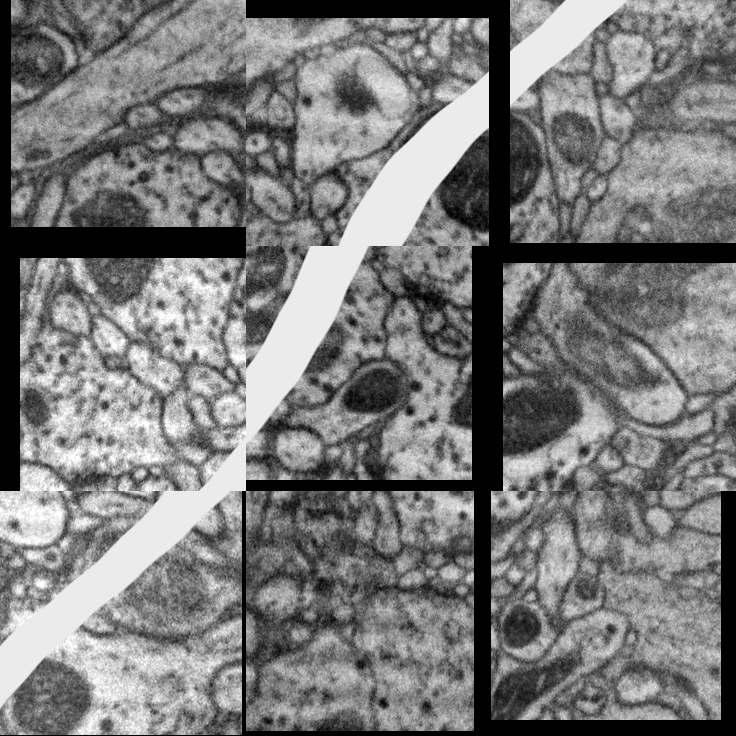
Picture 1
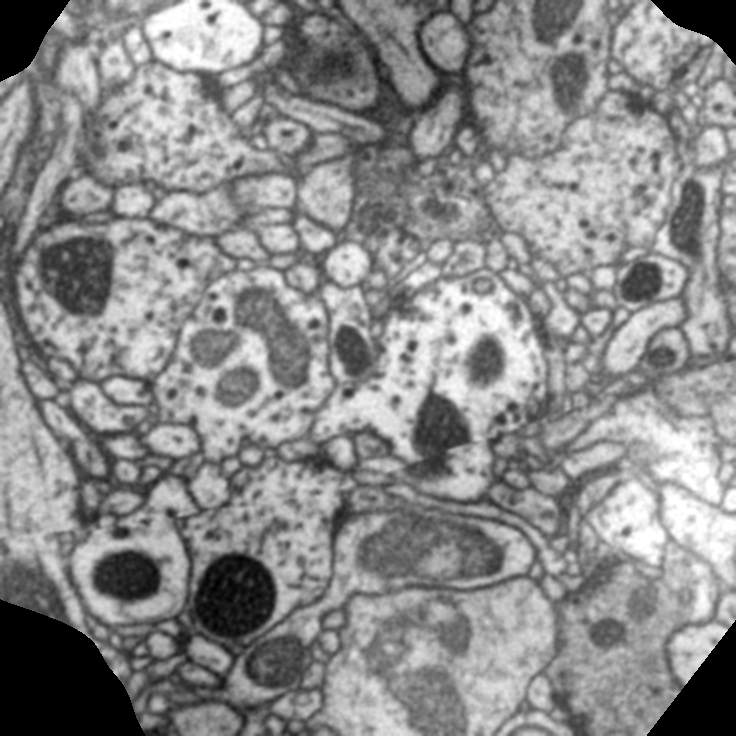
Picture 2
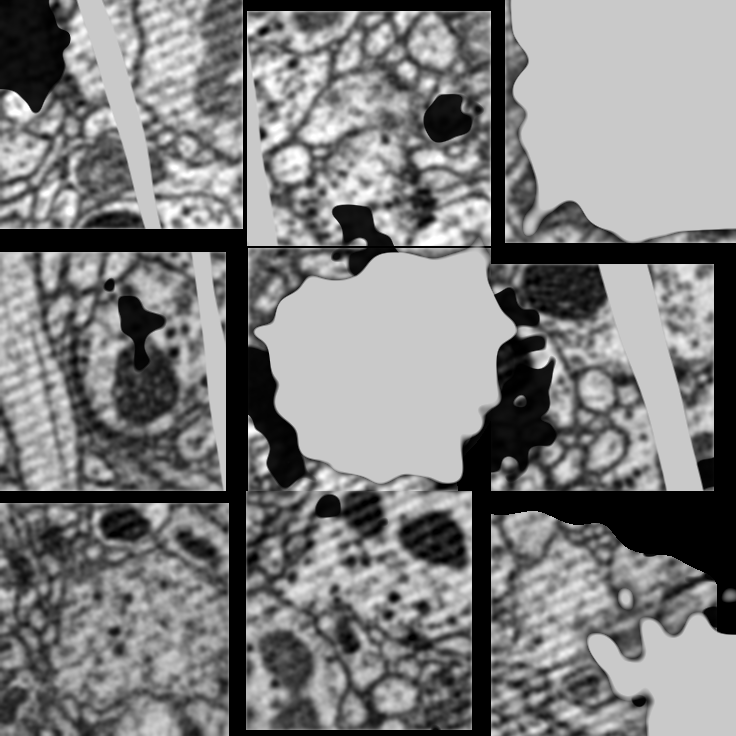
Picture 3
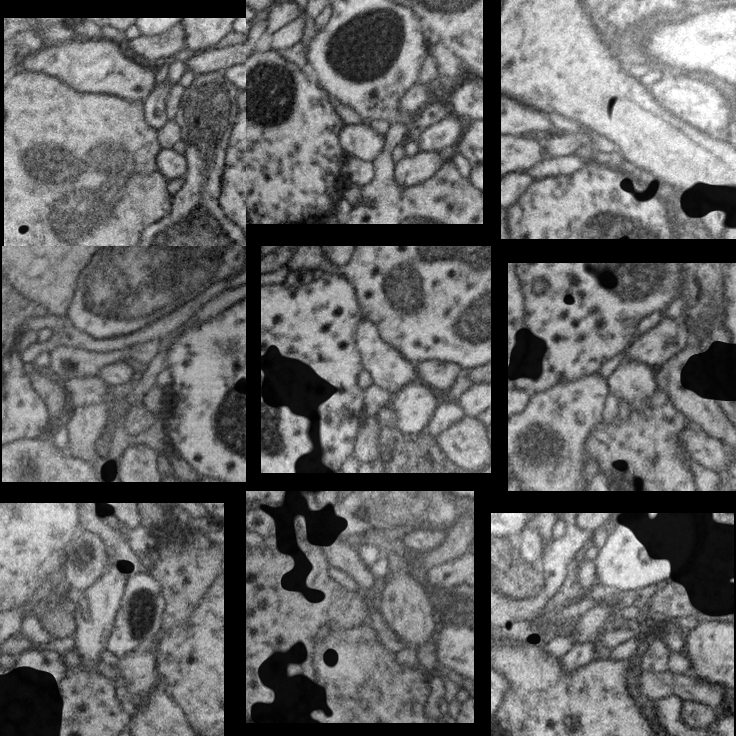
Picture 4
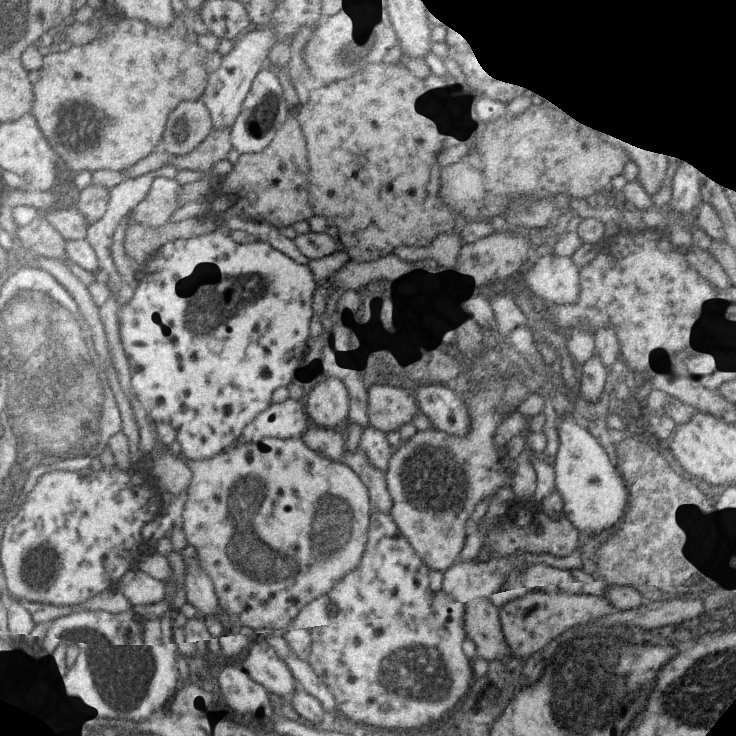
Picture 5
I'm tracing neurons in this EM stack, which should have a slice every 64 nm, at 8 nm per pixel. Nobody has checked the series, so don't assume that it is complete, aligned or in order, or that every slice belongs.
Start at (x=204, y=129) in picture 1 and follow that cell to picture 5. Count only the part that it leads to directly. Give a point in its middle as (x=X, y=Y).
(x=261, y=662)

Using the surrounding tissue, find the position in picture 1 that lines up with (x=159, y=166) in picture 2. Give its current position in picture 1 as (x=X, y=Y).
(x=105, y=388)

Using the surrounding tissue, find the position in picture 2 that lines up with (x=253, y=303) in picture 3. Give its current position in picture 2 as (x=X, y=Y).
(x=367, y=142)

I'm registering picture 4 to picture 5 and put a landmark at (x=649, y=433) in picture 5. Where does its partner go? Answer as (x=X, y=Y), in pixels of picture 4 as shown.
(x=659, y=626)

